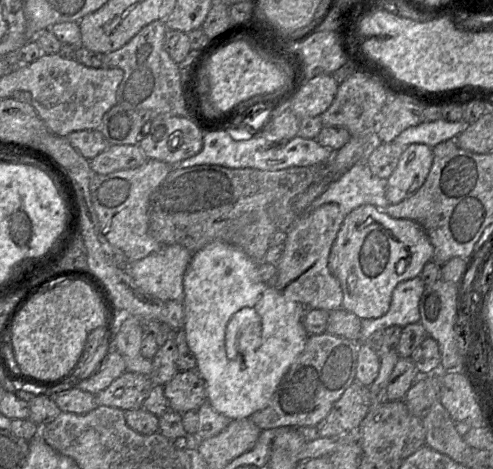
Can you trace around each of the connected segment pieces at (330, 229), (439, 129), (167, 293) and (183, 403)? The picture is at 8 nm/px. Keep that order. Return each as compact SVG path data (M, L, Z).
M324 204L299 215L294 225L286 231L287 238L278 264L278 280L275 285L285 298L307 309L328 313L341 308L343 292L339 281L329 271L328 258L345 216L337 204Z
M442 119L424 121L405 129L392 142L400 146L425 144L433 148L443 141L455 140L467 126L462 120L455 122Z
M168 245L134 263L129 263L128 273L136 285L146 294L162 301L182 302L184 297L183 277L194 252L179 245Z
M197 371L178 372L164 385L164 394L169 409L180 414L198 411L208 403L206 383Z

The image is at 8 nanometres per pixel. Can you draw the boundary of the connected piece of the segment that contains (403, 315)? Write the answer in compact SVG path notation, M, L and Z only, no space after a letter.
M419 277L399 283L393 290L388 312L384 316L377 319L361 320L360 339L351 341L359 341L363 343L373 333L383 332L390 326L399 326L403 328L409 324L418 323L420 321L419 302L424 290L425 285Z

